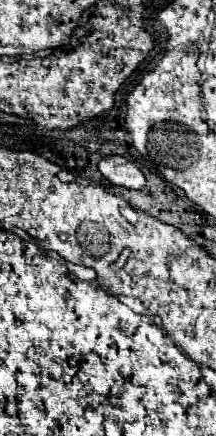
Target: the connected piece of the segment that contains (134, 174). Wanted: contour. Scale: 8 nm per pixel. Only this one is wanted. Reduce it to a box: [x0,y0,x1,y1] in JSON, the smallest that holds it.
[98,156,144,190]

